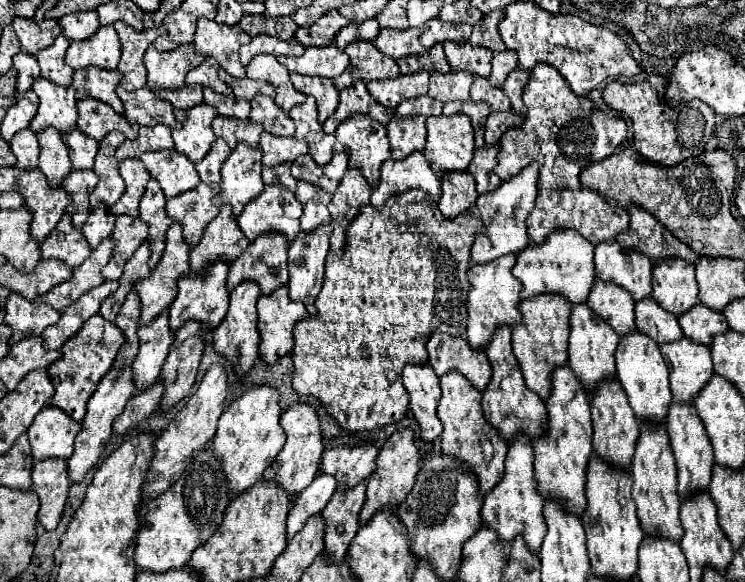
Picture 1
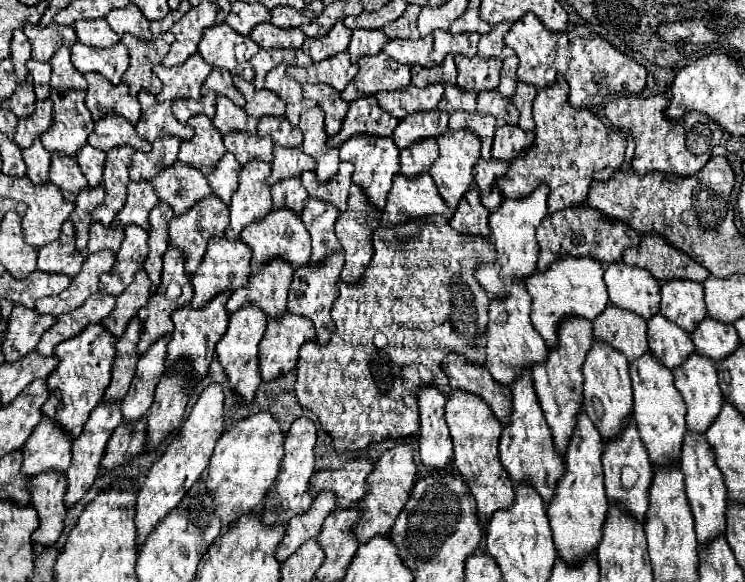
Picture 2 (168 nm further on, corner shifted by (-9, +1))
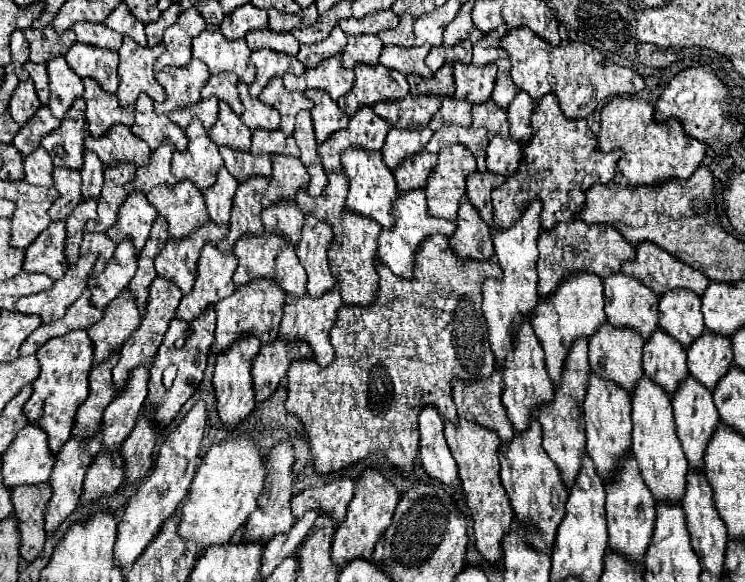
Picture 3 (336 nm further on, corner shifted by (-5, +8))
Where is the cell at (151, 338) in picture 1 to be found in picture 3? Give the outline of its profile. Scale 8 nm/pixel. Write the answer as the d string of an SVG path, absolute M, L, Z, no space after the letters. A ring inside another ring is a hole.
M148 364L136 366L128 376L122 394L106 408L102 418L102 430L104 430L102 450L114 452L132 432L136 416L148 396L148 378L150 378L150 366Z

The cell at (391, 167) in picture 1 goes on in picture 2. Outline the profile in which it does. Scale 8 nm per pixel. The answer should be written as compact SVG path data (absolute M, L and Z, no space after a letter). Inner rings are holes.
M424 173L424 177L408 181L404 175L396 175L386 199L386 209L382 211L382 225L394 227L428 215L442 215L446 221L454 215L444 201L440 201L432 177Z

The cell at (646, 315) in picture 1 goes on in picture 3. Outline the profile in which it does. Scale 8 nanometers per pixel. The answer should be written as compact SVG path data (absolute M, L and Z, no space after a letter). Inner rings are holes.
M656 328L656 334L644 344L644 374L672 394L688 376L684 346L670 334L664 334L664 330Z

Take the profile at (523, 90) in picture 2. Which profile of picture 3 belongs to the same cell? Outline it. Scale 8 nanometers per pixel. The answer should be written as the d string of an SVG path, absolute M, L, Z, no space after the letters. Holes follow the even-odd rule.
M520 90L508 106L510 134L512 134L512 138L516 138L524 144L532 138L532 126L530 126L532 108L534 108L534 100L524 90Z

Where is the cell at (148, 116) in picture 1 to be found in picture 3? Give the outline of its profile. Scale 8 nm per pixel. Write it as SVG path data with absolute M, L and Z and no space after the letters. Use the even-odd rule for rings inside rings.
M148 94L138 96L136 120L134 120L134 126L130 128L132 134L148 142L152 150L156 150L156 146L162 142L172 142L174 146L178 146L178 150L184 150L186 148L184 130L180 130L174 122L170 122L166 114L156 114L152 104L154 102L152 98L148 98Z

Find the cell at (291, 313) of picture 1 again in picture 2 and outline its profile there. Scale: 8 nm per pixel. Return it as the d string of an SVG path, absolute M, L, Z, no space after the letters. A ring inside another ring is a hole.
M284 313L280 321L268 321L258 355L262 381L272 381L292 371L296 367L300 347L314 339L314 325L306 317Z

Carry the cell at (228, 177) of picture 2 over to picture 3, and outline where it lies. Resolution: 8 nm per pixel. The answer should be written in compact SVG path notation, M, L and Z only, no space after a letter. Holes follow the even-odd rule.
M226 166L220 168L220 174L216 180L218 180L216 186L210 186L202 194L206 200L208 216L218 224L228 224L232 198L234 198L234 190L236 190L238 182L236 182L236 178L232 178L232 174L228 174Z

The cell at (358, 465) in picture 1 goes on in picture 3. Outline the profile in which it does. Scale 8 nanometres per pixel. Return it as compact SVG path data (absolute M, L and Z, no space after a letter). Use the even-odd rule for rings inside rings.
M342 476L338 480L332 480L330 484L322 484L316 488L306 488L304 492L296 494L292 498L292 514L300 518L306 510L318 504L320 512L332 514L338 522L346 516L346 506L354 496L354 478Z

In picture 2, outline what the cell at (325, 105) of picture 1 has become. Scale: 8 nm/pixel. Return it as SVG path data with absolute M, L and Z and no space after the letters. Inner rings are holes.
M302 85L304 89L304 97L316 101L324 113L326 113L326 135L332 137L342 129L342 121L346 117L348 111L348 103L342 101L340 93L336 93L336 89L332 89L330 85Z

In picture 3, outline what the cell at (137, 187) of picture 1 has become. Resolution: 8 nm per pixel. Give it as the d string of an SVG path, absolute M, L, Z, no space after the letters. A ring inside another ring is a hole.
M134 190L128 194L126 202L120 206L118 220L106 234L116 244L124 238L132 238L136 252L140 252L148 240L154 218L156 218L156 208L152 208L146 194L140 194Z

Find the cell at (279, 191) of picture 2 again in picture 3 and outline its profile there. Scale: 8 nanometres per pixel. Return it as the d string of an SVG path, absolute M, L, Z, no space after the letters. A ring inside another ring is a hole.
M296 200L276 202L276 206L264 208L262 222L264 222L264 228L268 232L280 232L292 244L296 244L300 240L304 214L300 214L300 206L296 206Z

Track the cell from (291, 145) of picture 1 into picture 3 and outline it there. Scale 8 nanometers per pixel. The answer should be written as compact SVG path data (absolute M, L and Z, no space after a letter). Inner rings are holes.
M272 156L272 178L270 186L262 198L262 206L270 206L282 198L294 198L298 188L306 188L310 182L310 174L300 162L300 158L292 156Z

